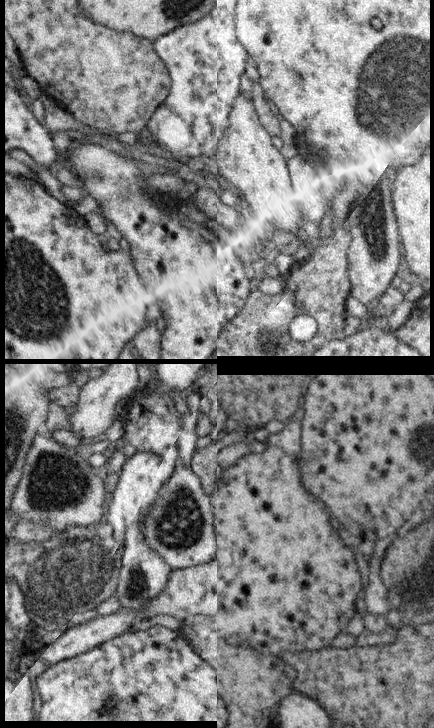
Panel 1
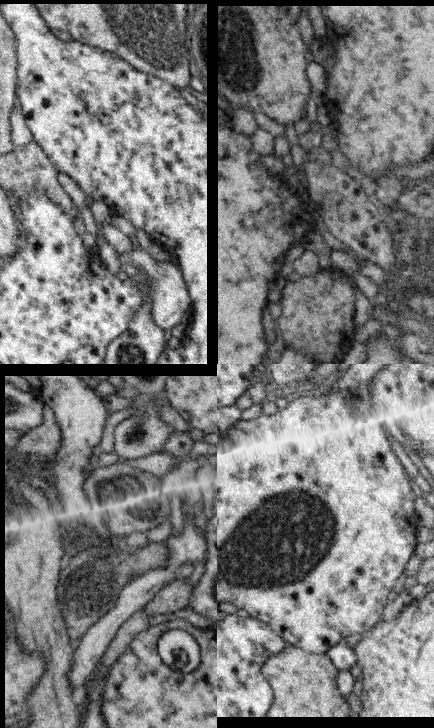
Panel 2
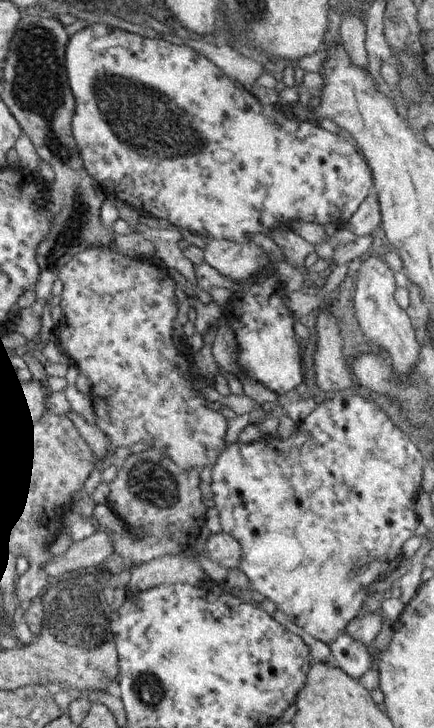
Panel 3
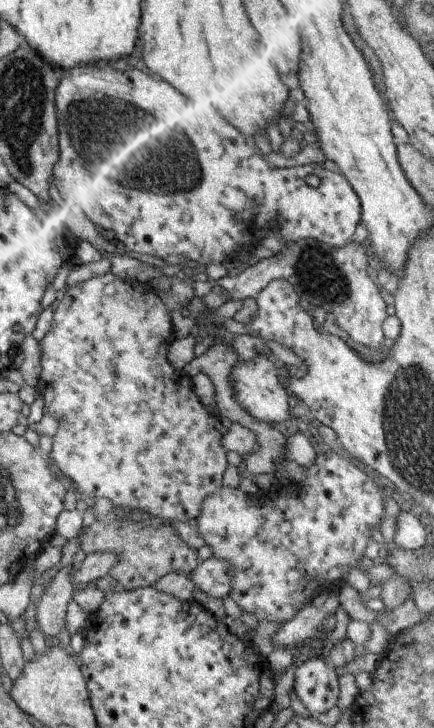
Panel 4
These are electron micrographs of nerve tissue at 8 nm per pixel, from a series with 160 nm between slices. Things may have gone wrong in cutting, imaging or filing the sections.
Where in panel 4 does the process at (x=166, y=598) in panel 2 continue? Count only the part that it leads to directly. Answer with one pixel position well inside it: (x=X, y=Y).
(x=213, y=576)

